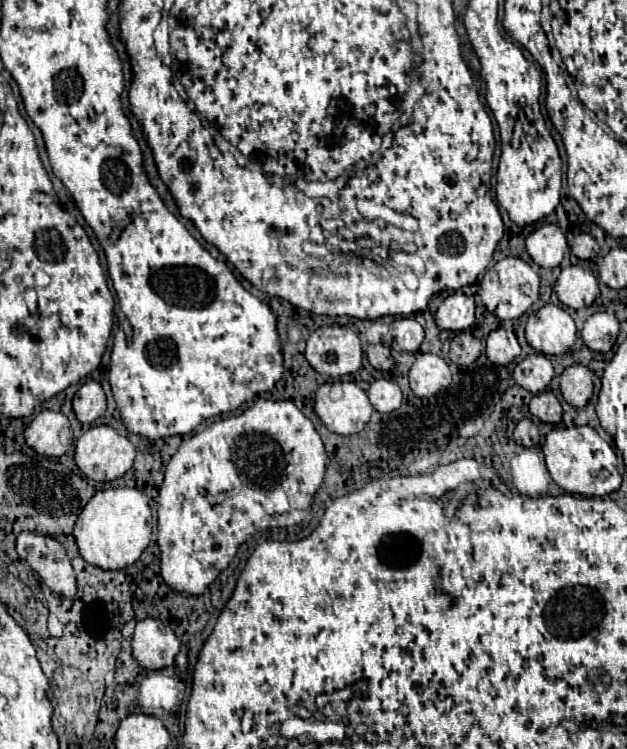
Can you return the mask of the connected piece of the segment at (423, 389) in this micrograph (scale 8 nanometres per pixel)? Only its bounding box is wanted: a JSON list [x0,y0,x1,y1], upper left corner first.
[410,353,452,397]

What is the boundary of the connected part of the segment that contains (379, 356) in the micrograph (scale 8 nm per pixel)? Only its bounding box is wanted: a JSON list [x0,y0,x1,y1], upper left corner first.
[366,343,394,371]

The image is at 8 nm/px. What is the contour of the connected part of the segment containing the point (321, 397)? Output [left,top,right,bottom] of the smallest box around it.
[314,381,372,435]

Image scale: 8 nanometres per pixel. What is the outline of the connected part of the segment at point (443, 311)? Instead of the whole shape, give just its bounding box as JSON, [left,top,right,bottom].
[436,293,474,331]

